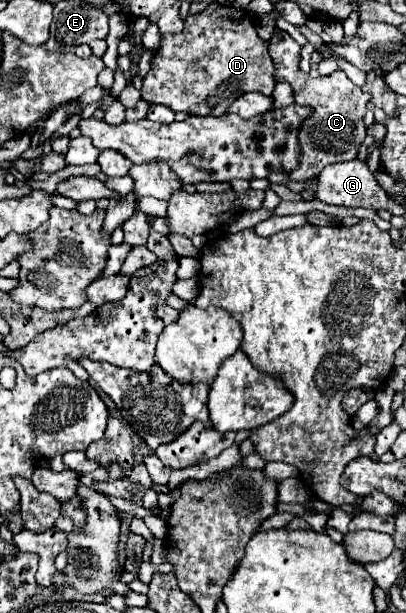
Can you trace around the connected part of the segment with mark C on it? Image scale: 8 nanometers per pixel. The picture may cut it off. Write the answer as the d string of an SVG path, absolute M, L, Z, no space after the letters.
M274 29L272 43L270 43L270 59L276 67L274 81L286 81L292 87L294 103L312 107L314 113L306 117L298 129L298 143L300 143L300 165L288 177L292 181L306 181L318 177L318 173L330 163L344 163L356 159L360 145L366 137L364 133L364 107L370 97L356 87L344 71L332 73L328 77L310 77L302 73L300 63L301 46L282 29Z

